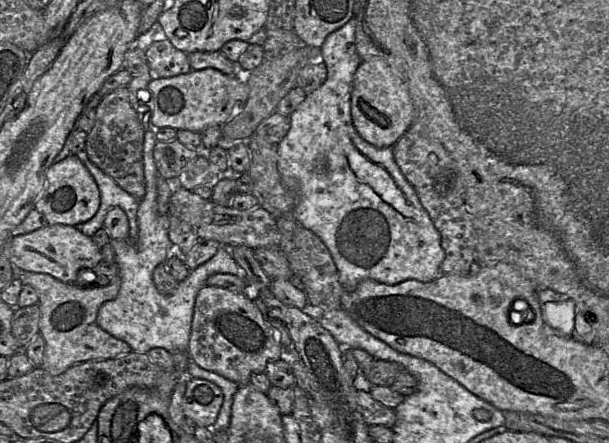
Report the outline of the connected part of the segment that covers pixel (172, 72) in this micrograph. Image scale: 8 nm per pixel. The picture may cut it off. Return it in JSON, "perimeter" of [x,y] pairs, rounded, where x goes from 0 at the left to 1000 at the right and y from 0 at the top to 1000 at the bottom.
{"perimeter":[[[278,88],[250,97],[240,111],[243,149],[253,174],[282,174],[310,165],[310,122],[289,108]]]}

